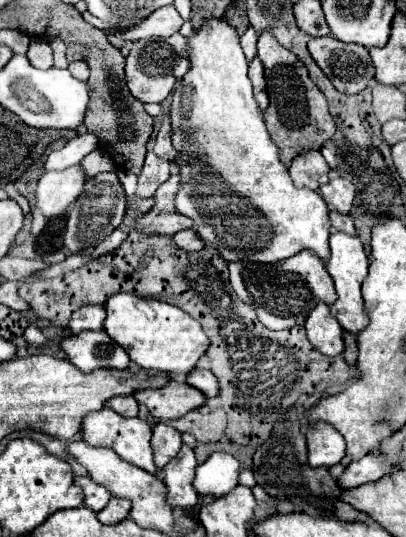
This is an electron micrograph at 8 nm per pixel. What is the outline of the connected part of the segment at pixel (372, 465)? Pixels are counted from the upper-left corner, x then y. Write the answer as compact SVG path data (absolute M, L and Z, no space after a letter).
M368 454L346 466L342 476L338 478L338 486L344 490L352 490L366 482L376 482L382 476L386 476L388 472L390 472L390 462L386 460L386 456Z

